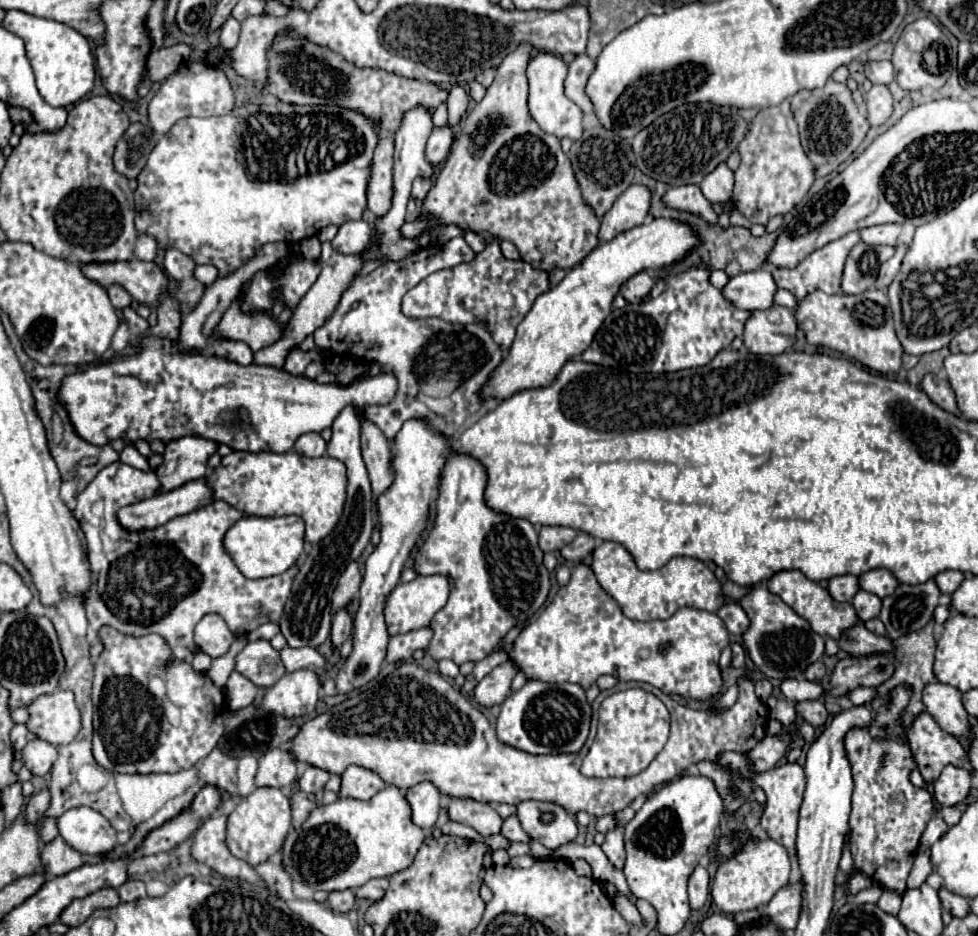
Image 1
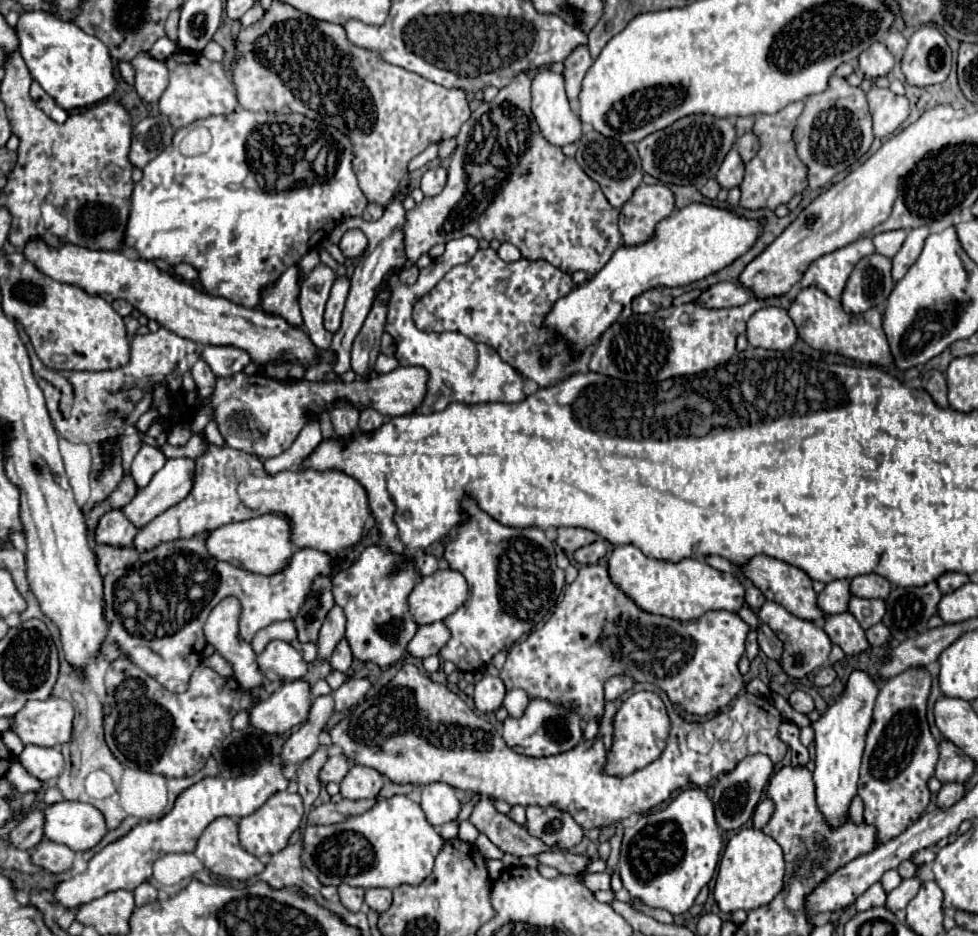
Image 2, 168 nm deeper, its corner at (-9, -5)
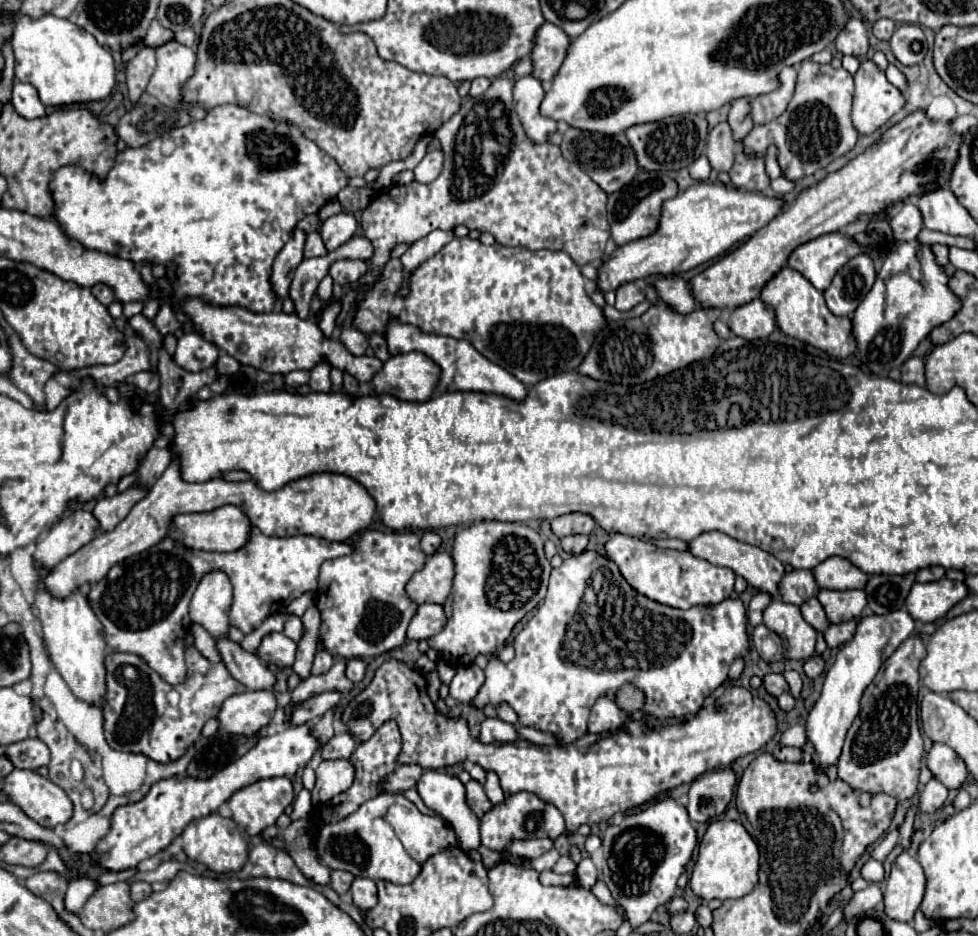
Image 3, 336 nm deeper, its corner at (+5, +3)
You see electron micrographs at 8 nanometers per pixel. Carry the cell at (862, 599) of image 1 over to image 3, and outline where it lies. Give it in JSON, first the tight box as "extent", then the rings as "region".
{"extent":[816,589,866,623],"region":[[[820,589],[816,599],[826,611],[828,623],[844,623],[858,619],[866,607],[866,593],[864,591],[830,591]]]}

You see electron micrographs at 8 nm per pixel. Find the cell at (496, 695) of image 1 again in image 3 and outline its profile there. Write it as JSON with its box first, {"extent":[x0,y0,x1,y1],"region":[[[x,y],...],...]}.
{"extent":[450,663,484,703],"region":[[[470,663],[466,667],[460,667],[456,669],[456,675],[450,683],[450,697],[462,703],[470,703],[476,697],[482,683],[484,683],[484,671],[478,665]]]}

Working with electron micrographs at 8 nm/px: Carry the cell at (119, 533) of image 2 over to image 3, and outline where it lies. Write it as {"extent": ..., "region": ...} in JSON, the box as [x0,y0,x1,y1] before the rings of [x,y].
{"extent":[32,509,100,569],"region":[[[78,509],[58,521],[38,543],[32,555],[36,569],[52,569],[64,557],[76,553],[100,533],[98,521],[90,511]]]}

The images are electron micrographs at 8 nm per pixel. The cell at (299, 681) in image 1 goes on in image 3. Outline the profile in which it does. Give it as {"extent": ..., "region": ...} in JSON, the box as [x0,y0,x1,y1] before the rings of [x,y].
{"extent":[216,691,278,735],"region":[[[246,691],[228,697],[216,715],[220,731],[232,735],[254,735],[274,717],[278,703],[274,691]]]}

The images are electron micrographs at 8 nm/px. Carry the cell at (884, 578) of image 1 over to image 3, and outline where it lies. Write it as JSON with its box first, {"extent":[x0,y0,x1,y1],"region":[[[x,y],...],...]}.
{"extent":[812,557,868,589],"region":[[[828,557],[812,569],[820,589],[864,589],[868,575],[844,557]]]}

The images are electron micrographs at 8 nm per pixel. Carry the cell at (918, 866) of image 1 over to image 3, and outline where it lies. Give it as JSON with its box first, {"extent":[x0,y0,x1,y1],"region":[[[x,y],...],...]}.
{"extent":[844,885,882,919],"region":[[[868,885],[862,891],[856,891],[852,899],[844,905],[844,919],[852,919],[856,915],[864,915],[876,903],[882,901],[882,889],[878,885]]]}

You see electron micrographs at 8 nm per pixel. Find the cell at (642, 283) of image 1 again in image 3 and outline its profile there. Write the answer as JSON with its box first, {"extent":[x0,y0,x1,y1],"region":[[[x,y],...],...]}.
{"extent":[616,283,644,311],"region":[[[624,283],[616,289],[616,303],[618,311],[630,311],[634,305],[644,301],[644,291],[638,283]]]}

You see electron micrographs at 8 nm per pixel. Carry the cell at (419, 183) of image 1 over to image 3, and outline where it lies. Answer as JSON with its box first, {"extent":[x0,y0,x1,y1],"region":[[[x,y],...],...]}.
{"extent":[416,149,444,183],"region":[[[432,149],[426,153],[426,157],[416,165],[416,181],[420,183],[430,183],[440,175],[440,169],[444,165],[444,153],[438,149]]]}

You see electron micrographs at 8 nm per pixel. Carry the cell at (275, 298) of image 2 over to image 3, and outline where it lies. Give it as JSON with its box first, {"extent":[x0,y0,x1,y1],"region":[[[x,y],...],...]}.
{"extent":[272,229,306,299],"region":[[[294,229],[292,237],[286,241],[286,245],[282,247],[282,251],[274,259],[272,285],[274,285],[274,293],[280,299],[288,297],[288,287],[290,287],[290,281],[294,277],[294,271],[300,265],[300,261],[304,259],[302,257],[304,241],[306,241],[306,233],[302,229]]]}

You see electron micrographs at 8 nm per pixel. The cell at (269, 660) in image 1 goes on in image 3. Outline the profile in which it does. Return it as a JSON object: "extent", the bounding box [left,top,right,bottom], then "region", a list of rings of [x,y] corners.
{"extent":[256,633,296,667],"region":[[[272,633],[260,643],[256,655],[266,663],[274,663],[276,667],[292,667],[296,657],[296,643],[284,633]]]}

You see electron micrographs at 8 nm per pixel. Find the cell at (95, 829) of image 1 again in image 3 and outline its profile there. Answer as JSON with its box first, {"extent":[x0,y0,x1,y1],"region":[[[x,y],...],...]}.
{"extent":[4,769,72,829],"region":[[[14,769],[4,781],[4,793],[8,801],[44,827],[52,829],[72,817],[72,801],[68,795],[36,771]]]}

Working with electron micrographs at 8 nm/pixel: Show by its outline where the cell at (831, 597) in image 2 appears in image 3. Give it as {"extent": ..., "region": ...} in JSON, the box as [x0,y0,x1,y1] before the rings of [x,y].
{"extent":[778,569,818,605],"region":[[[794,569],[790,573],[784,573],[784,577],[778,585],[778,591],[780,591],[780,601],[802,605],[806,599],[816,595],[818,585],[812,577],[812,571],[806,571],[806,569],[796,571]]]}

